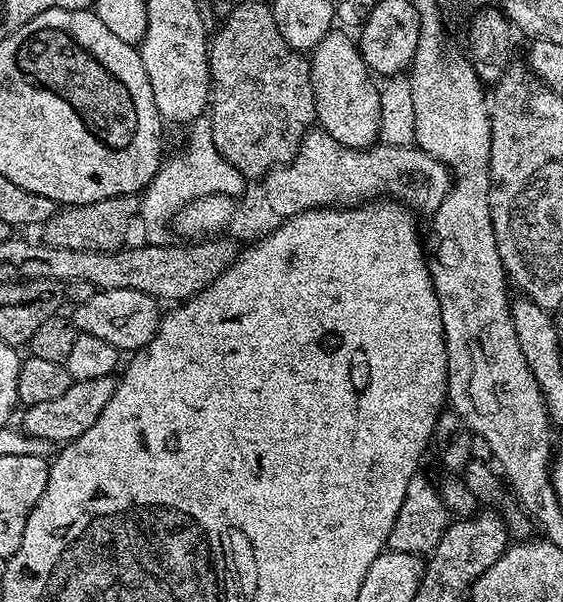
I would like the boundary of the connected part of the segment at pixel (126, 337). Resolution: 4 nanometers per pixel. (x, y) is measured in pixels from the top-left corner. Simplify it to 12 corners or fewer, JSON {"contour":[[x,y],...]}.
{"contour":[[100,289],[74,305],[79,333],[119,351],[156,335],[160,302],[144,291]]}

